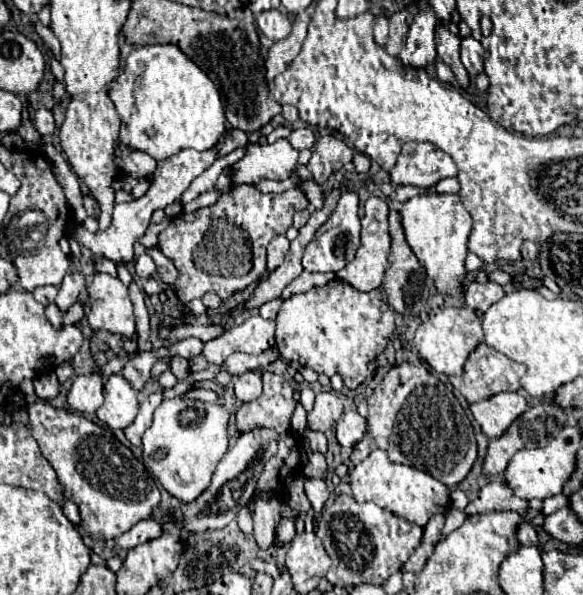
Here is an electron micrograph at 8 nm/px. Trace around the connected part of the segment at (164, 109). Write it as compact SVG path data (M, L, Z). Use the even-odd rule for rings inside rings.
M171 43L169 45L143 45L143 47L135 47L131 51L131 55L127 57L127 61L125 61L125 67L123 67L123 71L119 75L119 81L115 81L115 85L111 85L111 99L113 99L113 103L117 107L119 117L121 117L121 143L127 149L131 149L131 151L143 151L143 153L151 155L155 161L163 161L163 159L167 159L167 157L171 157L171 155L175 155L175 153L179 153L181 149L187 149L187 147L197 149L197 151L213 149L223 139L223 135L227 131L227 127L225 127L227 119L225 119L223 103L221 103L221 97L219 97L219 91L217 91L215 83L205 75L205 71L199 65L195 65L177 45L171 45Z

